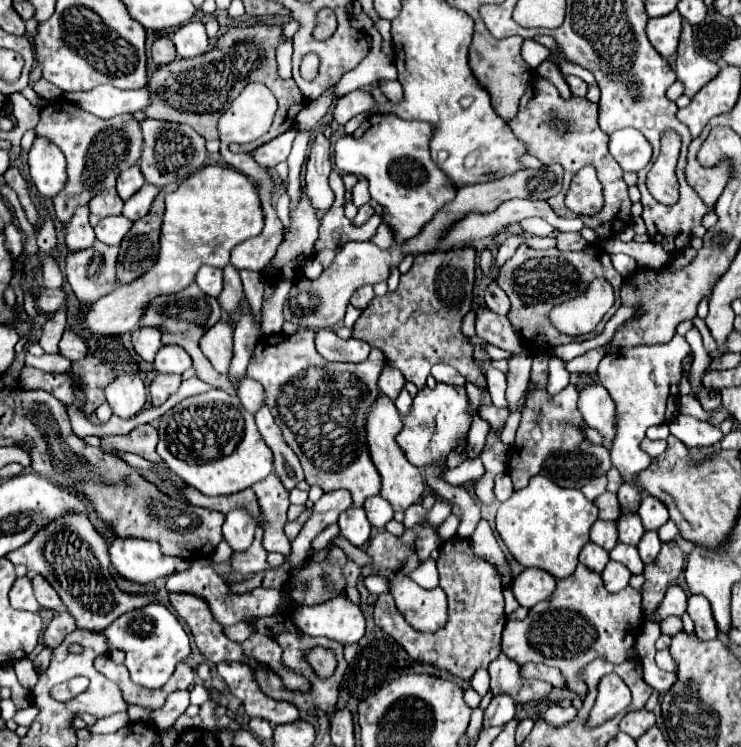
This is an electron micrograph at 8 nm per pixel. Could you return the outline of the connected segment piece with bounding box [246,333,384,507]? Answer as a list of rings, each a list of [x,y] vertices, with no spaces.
[[[300,333],[300,335],[268,335],[262,337],[252,353],[250,365],[246,369],[248,377],[262,383],[268,395],[268,409],[276,421],[276,425],[282,431],[284,441],[288,447],[294,449],[298,455],[304,479],[308,485],[318,485],[322,491],[334,491],[334,489],[348,489],[352,493],[352,503],[356,507],[362,507],[364,499],[378,495],[378,471],[374,469],[366,441],[364,441],[364,417],[366,409],[374,403],[374,397],[378,397],[378,373],[380,373],[380,361],[384,359],[382,353],[372,353],[366,361],[354,365],[354,363],[328,363],[322,359],[314,347],[314,333]]]

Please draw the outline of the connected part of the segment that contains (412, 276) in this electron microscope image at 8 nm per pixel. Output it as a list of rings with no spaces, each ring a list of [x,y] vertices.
[[[462,247],[454,251],[434,251],[428,255],[416,255],[412,269],[400,277],[400,285],[394,293],[386,293],[382,297],[374,297],[370,305],[364,309],[362,317],[354,325],[356,339],[368,341],[372,347],[384,351],[386,363],[398,367],[406,381],[412,381],[418,389],[426,385],[426,377],[430,375],[432,365],[446,363],[458,369],[466,377],[466,381],[486,387],[486,379],[478,365],[472,359],[472,345],[460,331],[462,317],[472,309],[472,287],[474,287],[474,259],[476,251],[472,247]]]

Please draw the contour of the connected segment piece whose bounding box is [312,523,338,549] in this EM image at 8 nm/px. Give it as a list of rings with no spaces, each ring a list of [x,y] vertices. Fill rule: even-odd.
[[[334,523],[334,525],[326,527],[326,529],[312,541],[312,547],[314,547],[314,549],[322,549],[322,547],[326,547],[336,535],[338,535],[338,525]]]

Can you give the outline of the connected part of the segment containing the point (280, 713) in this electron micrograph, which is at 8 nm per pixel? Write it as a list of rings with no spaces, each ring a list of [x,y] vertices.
[[[218,663],[218,675],[228,683],[232,695],[242,701],[250,717],[266,719],[272,725],[292,723],[298,719],[298,709],[294,705],[270,699],[258,689],[252,677],[252,669],[246,663]]]

